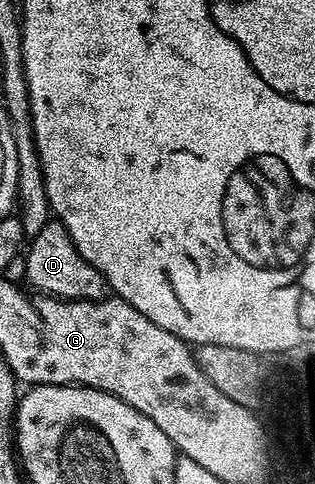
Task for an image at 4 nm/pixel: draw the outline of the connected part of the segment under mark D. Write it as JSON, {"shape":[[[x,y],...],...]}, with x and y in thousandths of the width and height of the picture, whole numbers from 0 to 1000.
{"shape":[[[159,450],[149,467],[137,467],[124,483],[98,490],[76,533],[76,585],[95,587],[89,593],[108,605],[178,612],[187,620],[327,620],[349,610],[346,587],[327,566],[314,566],[314,558],[302,558],[302,550],[289,550],[263,525],[251,525],[225,483],[213,483],[213,475],[178,450]]]}

